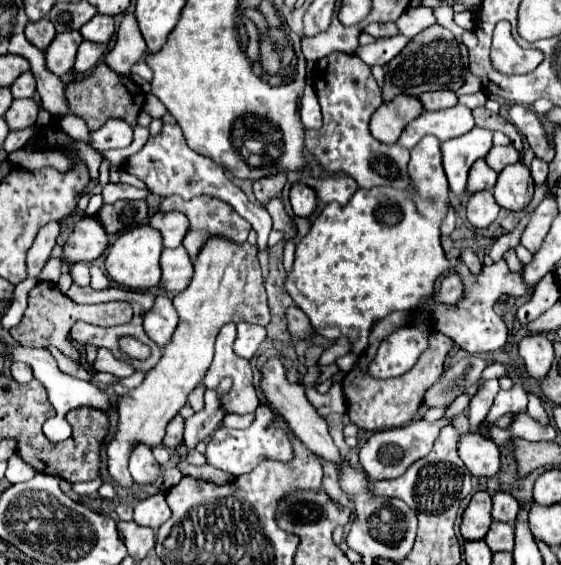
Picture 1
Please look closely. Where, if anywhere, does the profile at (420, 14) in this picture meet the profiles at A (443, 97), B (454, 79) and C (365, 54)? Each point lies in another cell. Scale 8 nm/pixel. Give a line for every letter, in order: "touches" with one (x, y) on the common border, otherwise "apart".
A: apart
B: touches (423, 30)
C: touches (404, 35)

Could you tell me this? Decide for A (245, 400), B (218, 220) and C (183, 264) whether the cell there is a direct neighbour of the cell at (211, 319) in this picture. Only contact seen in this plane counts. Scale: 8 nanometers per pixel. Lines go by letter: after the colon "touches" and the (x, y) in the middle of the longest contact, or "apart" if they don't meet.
A: touches (214, 348)
B: touches (218, 235)
C: touches (190, 281)

